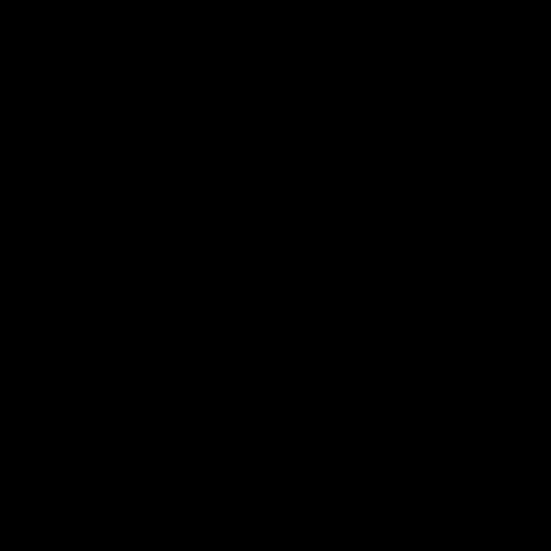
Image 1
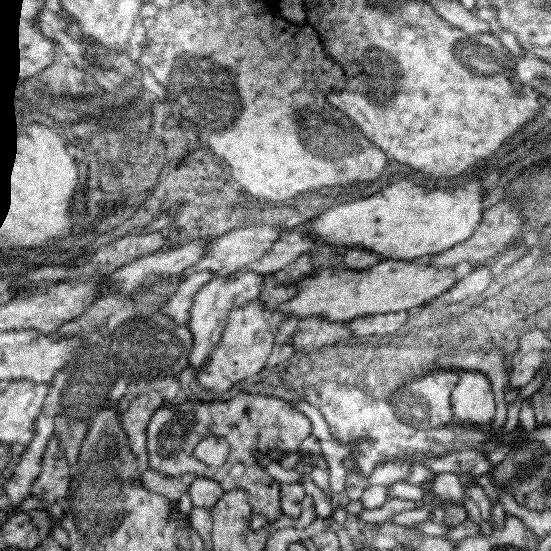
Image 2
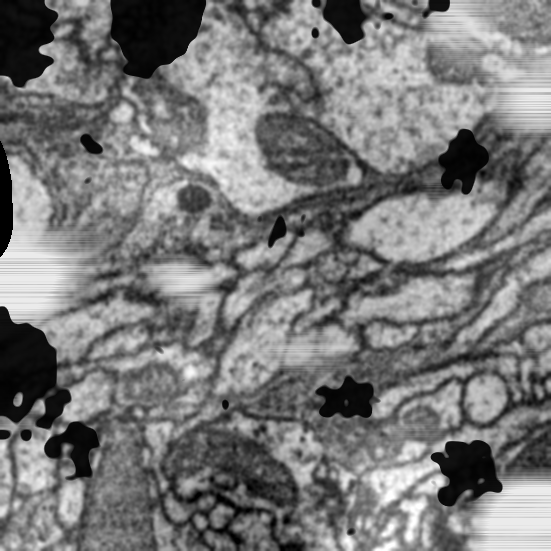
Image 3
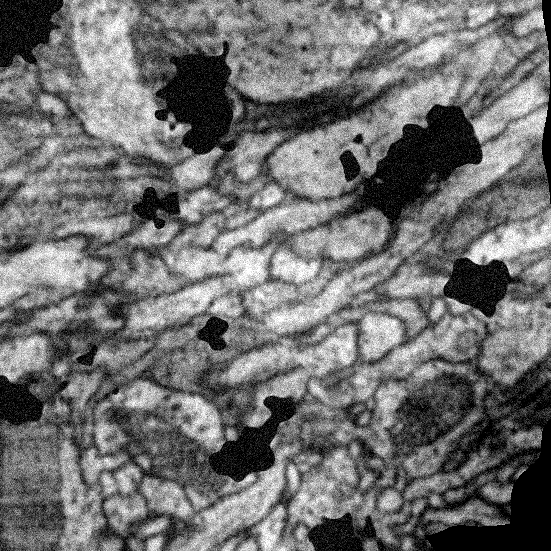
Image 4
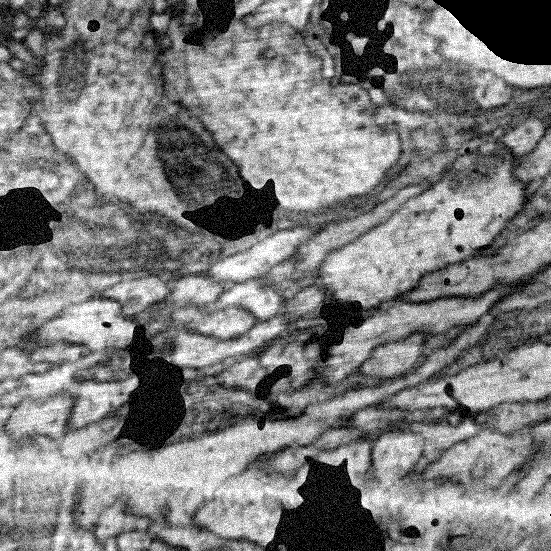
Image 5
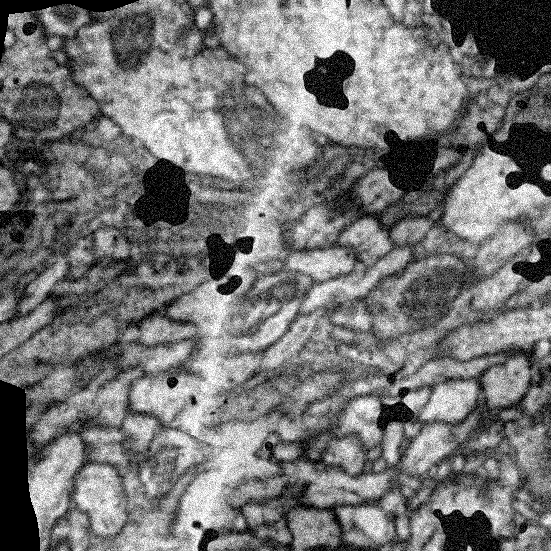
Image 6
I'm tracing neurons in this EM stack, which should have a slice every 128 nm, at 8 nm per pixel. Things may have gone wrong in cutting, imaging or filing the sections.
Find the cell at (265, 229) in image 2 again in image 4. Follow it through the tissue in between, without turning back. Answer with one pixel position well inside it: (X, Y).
(193, 173)

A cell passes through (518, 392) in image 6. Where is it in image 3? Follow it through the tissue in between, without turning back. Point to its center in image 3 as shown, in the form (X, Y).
(486, 397)

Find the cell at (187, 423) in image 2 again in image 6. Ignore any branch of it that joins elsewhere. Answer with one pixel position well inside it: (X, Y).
(371, 525)

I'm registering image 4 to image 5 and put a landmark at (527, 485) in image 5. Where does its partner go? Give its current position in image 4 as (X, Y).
(517, 347)

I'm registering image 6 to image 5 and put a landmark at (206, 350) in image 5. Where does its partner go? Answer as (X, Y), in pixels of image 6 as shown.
(303, 312)

